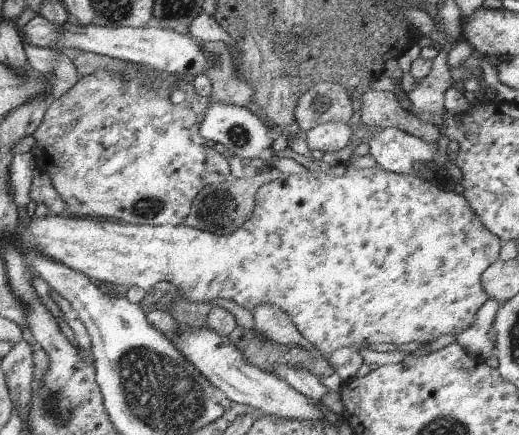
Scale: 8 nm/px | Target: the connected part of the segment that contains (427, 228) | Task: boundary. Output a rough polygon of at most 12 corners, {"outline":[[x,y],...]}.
{"outline":[[343,162],[228,234],[51,214],[94,283],[277,306],[325,358],[460,334],[502,241]]}

